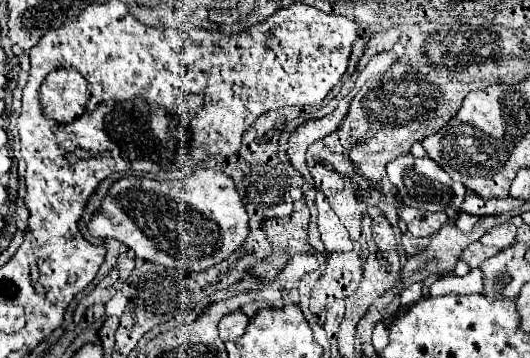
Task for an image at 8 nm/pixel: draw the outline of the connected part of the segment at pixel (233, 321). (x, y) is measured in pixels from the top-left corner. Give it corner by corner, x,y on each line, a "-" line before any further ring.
234,311
226,317
220,319
218,323
218,333
222,341
236,341
240,335
244,335
246,325
248,325
248,315
244,315
242,311

